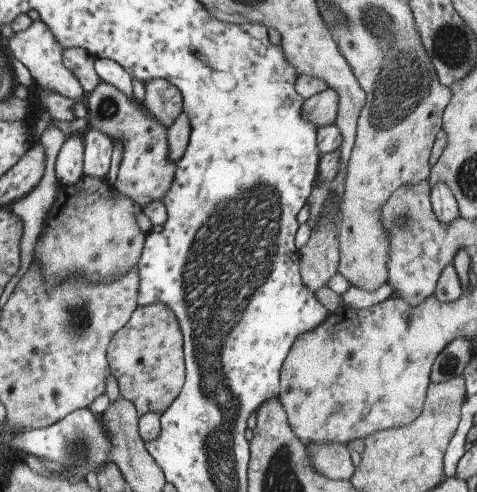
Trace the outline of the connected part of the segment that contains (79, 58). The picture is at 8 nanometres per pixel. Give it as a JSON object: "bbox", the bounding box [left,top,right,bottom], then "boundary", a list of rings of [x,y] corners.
{"bbox":[61,48,102,92],"boundary":[[[83,48],[64,49],[61,59],[63,65],[74,74],[86,92],[92,92],[93,88],[96,88],[96,85],[102,81],[96,70],[94,70],[94,57]]]}

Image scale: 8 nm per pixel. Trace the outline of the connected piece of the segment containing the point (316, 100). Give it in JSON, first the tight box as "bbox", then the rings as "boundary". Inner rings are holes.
{"bbox":[301,89,339,129],"boundary":[[[324,89],[324,92],[305,99],[301,108],[303,118],[314,123],[319,129],[332,125],[337,115],[339,96],[335,90]]]}

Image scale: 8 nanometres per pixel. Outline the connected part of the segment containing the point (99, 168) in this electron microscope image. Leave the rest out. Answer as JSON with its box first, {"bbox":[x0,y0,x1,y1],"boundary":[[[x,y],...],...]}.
{"bbox":[83,129,113,180],"boundary":[[[91,129],[84,138],[83,174],[106,180],[111,169],[113,142],[101,130]]]}

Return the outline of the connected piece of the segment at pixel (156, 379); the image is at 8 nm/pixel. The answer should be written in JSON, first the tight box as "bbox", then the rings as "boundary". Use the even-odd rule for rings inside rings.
{"bbox":[107,303,186,417],"boundary":[[[162,303],[138,307],[129,321],[114,333],[108,345],[107,359],[111,373],[116,377],[120,394],[134,404],[140,417],[152,412],[160,416],[164,414],[180,394],[186,374],[183,334],[174,311]]]}

